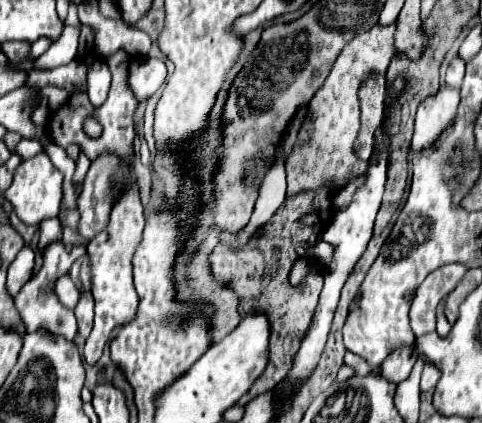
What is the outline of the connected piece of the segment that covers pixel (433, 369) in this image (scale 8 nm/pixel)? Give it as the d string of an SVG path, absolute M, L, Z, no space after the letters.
M429 362L421 374L421 392L435 388L439 378L441 378L441 370L435 366L435 362Z

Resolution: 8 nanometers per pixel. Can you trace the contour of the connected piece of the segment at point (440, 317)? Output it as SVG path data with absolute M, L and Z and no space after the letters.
M447 296L441 300L441 304L437 306L437 334L439 336L447 336L449 334L449 330L451 330L451 324L447 322L447 318L445 318L445 302L447 302Z

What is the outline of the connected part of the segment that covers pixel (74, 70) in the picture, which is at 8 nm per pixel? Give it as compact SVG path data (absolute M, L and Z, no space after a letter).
M75 58L73 62L53 68L53 70L31 70L27 84L35 84L35 86L53 84L53 86L61 86L73 94L73 92L87 90L83 86L85 80L87 80L87 64L79 58Z

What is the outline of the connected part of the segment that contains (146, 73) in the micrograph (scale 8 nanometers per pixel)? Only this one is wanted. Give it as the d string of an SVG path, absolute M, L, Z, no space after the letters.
M143 56L131 62L129 84L141 102L149 98L153 92L157 92L159 86L165 82L165 78L167 78L167 66L159 58Z

